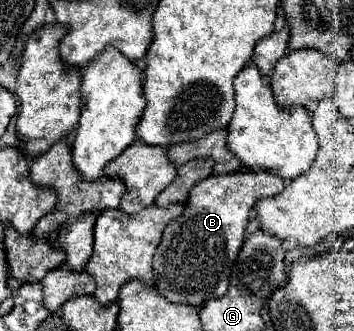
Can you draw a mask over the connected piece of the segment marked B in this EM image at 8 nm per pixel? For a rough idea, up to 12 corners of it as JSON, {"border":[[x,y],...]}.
{"border":[[282,177],[194,185],[156,249],[156,289],[202,305],[228,291],[248,211]]}

